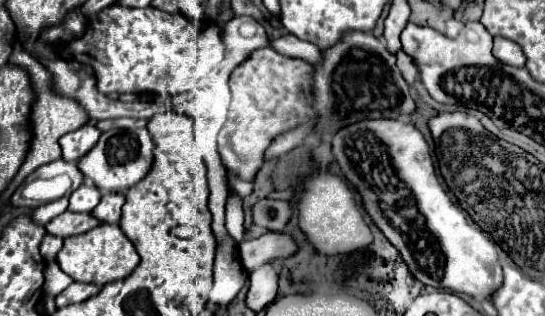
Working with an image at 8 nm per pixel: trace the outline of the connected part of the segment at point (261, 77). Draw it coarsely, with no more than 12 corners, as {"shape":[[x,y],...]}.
{"shape":[[253,50],[229,80],[225,168],[251,182],[265,148],[313,118],[309,62]]}

